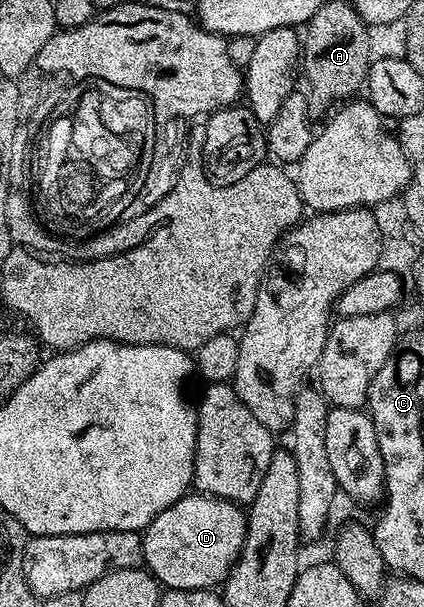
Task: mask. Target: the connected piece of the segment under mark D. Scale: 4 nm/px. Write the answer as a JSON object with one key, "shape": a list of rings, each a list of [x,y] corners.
{"shape":[[[190,492],[186,494],[184,498],[180,498],[175,504],[171,504],[171,508],[159,512],[159,516],[155,516],[155,520],[151,520],[151,524],[145,527],[141,540],[141,557],[149,573],[157,579],[162,587],[171,590],[207,590],[210,588],[217,588],[224,583],[225,577],[229,574],[229,569],[237,563],[237,557],[243,548],[243,540],[245,539],[246,532],[247,514],[238,503],[228,502],[222,498],[212,498],[209,494]]]}

